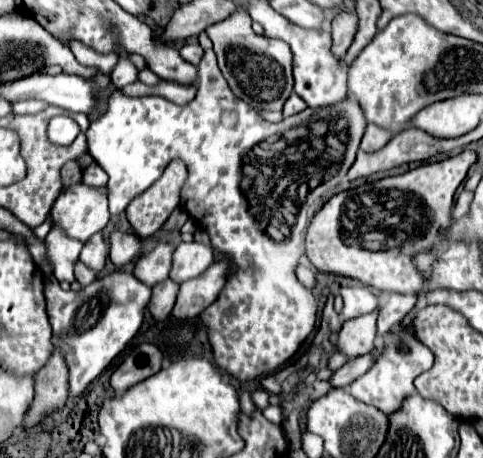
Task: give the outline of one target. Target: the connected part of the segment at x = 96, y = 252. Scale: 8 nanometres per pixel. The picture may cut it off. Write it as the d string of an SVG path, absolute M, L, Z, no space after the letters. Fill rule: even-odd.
M101 232L93 234L93 236L85 242L79 260L81 260L85 266L89 266L91 270L95 270L95 272L99 272L99 270L105 266L105 260L107 260L107 244L105 244Z

